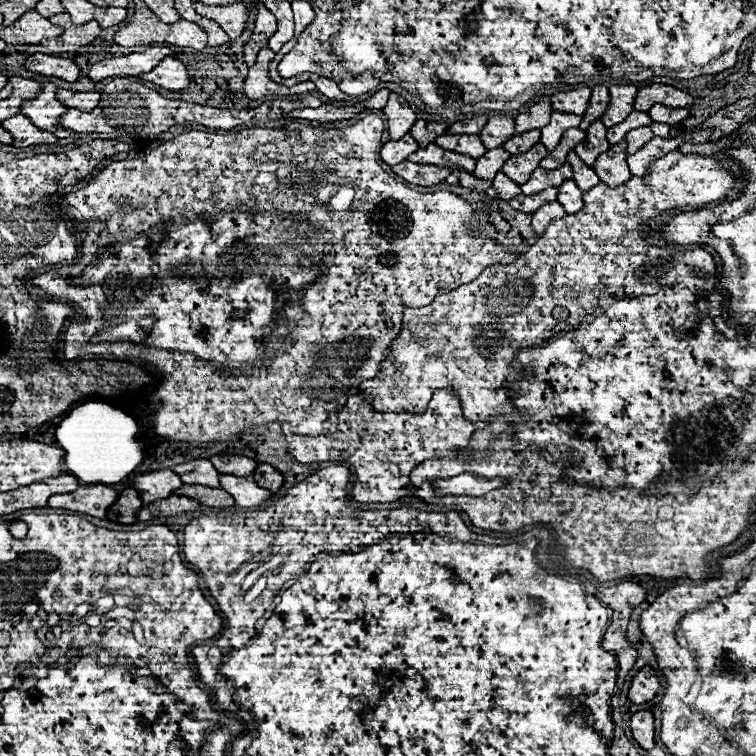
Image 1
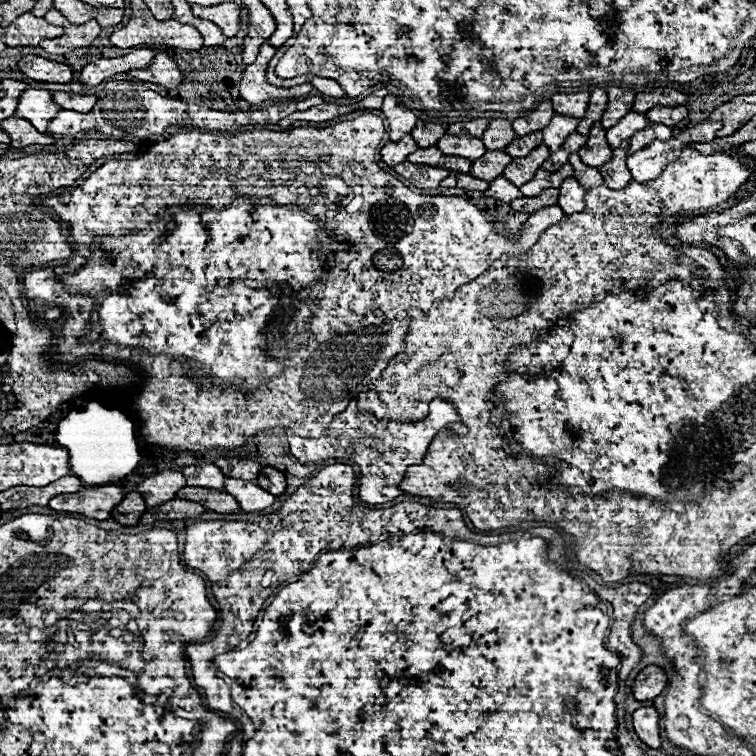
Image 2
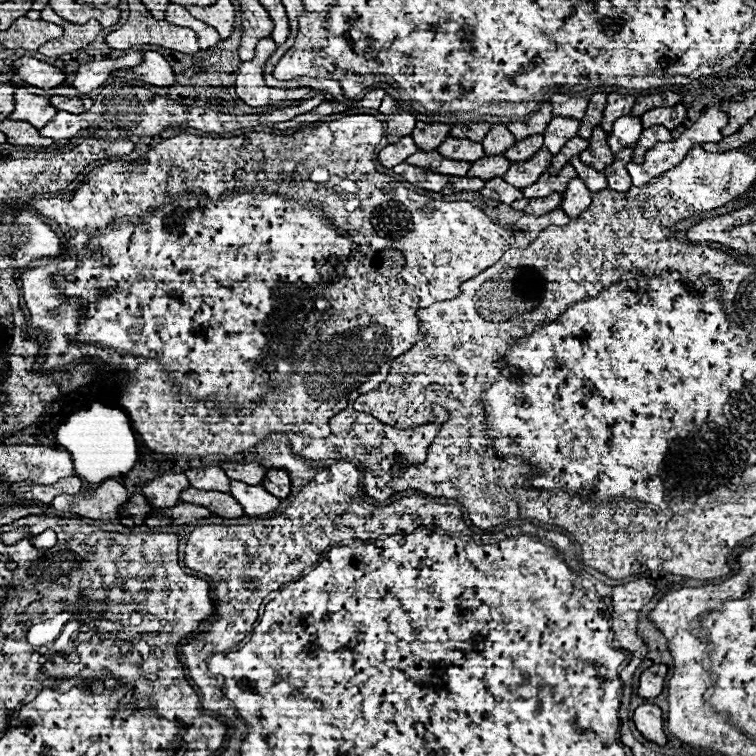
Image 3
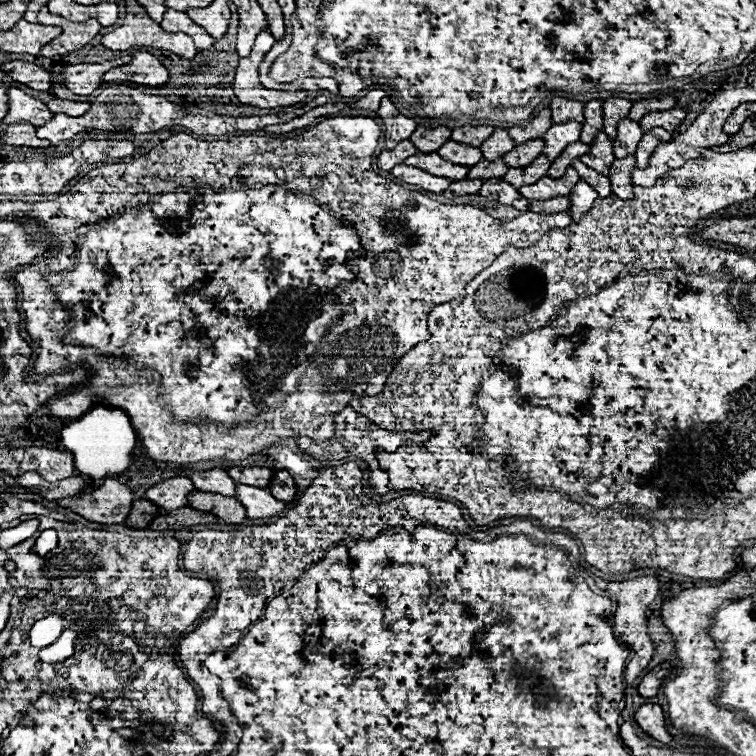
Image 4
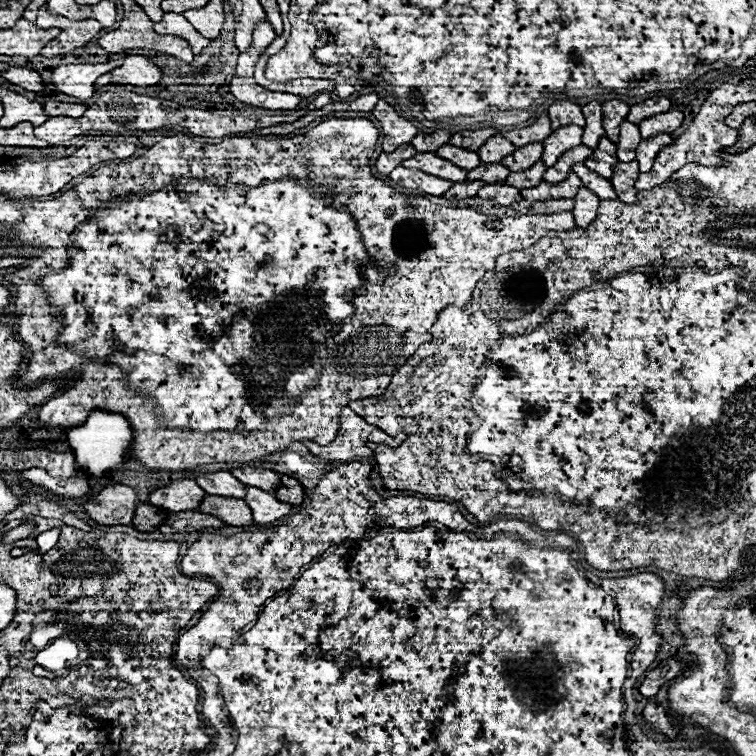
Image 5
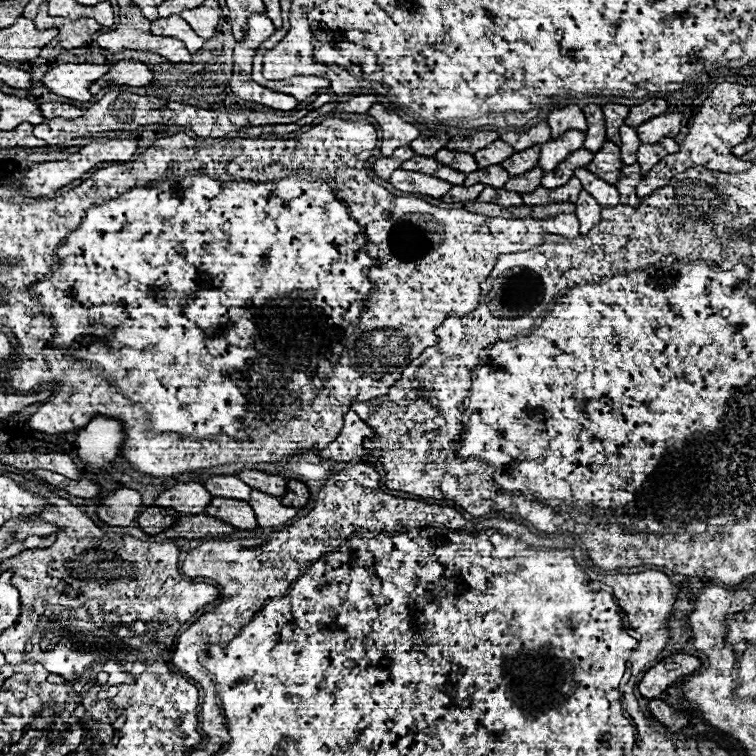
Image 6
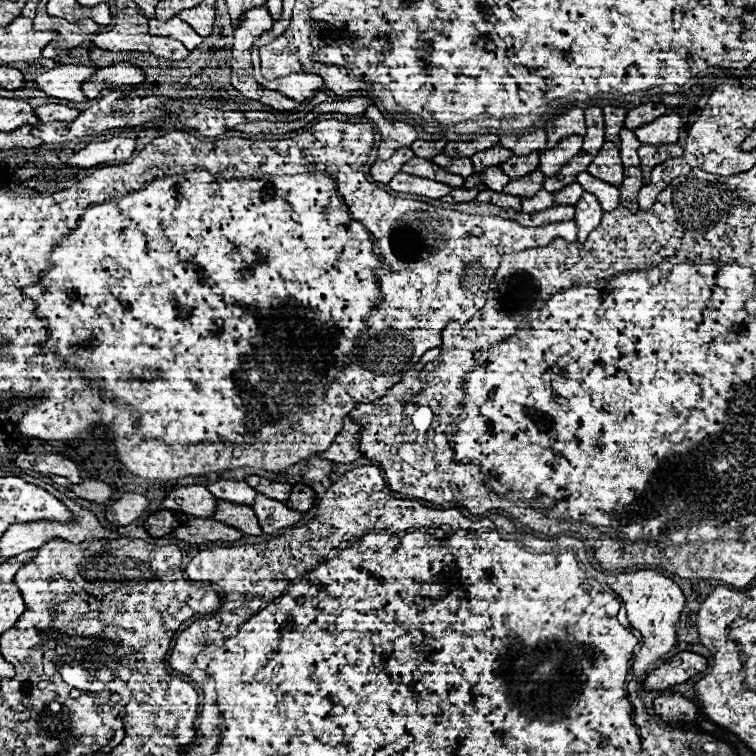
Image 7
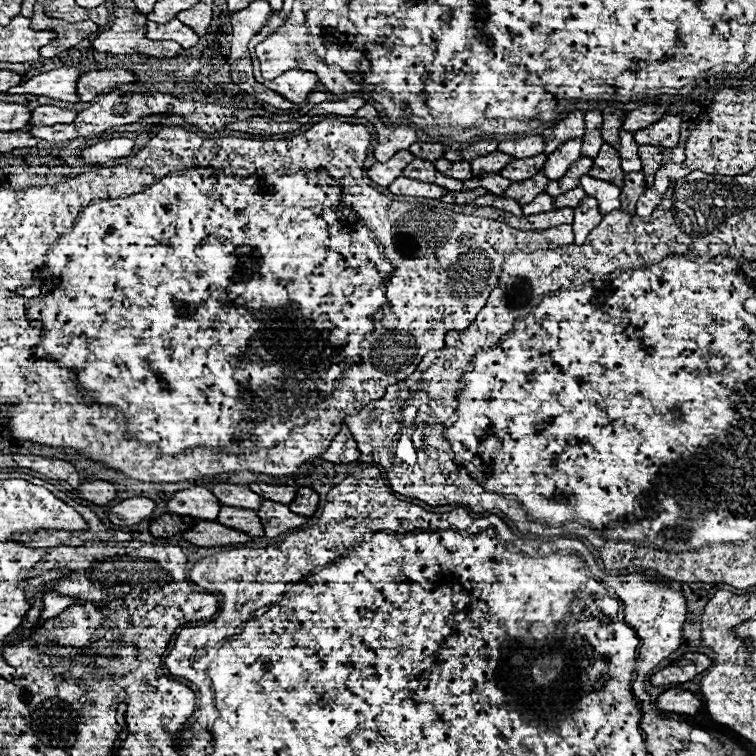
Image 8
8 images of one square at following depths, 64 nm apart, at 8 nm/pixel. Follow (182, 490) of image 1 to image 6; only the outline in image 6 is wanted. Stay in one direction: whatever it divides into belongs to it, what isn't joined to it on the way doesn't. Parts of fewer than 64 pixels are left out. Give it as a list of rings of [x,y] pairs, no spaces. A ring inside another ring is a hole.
[[[212,498],[210,504],[206,506],[206,514],[242,530],[254,530],[258,526],[250,504],[244,500]]]

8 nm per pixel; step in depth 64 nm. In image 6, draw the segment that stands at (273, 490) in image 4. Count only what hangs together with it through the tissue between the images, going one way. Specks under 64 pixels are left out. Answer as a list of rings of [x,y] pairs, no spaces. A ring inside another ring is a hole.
[[[298,480],[286,482],[286,494],[282,498],[282,504],[294,506],[294,508],[304,508],[308,504],[308,498],[310,498],[308,488],[302,482],[298,482]]]

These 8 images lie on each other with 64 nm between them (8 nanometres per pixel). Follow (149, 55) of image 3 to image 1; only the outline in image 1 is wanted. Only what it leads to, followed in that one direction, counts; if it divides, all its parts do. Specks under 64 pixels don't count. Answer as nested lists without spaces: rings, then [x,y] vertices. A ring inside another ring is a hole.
[[[166,56],[152,72],[142,74],[140,78],[172,92],[180,92],[190,86],[190,76],[186,72],[186,66],[180,60],[174,60],[172,56]]]

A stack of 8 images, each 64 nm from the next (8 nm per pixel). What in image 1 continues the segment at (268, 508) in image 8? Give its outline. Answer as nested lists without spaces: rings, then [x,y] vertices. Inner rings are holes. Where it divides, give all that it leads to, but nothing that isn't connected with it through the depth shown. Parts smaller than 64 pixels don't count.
[[[220,474],[220,488],[230,492],[238,506],[260,506],[270,500],[270,490],[260,488],[252,478],[242,478],[234,474]]]

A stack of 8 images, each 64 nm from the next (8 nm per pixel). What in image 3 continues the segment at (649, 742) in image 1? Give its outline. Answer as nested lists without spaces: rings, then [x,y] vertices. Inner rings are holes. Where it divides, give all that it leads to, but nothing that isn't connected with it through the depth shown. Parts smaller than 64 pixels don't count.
[[[642,704],[634,710],[634,716],[632,716],[638,732],[658,744],[658,746],[664,746],[666,744],[666,736],[664,736],[664,730],[662,730],[662,710],[656,706],[656,704]]]

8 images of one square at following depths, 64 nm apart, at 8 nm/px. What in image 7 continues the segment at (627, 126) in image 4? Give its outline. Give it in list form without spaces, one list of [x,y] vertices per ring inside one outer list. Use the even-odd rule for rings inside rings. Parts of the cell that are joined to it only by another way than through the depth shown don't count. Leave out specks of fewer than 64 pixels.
[[[622,128],[622,132],[620,132],[620,156],[622,156],[624,166],[640,166],[638,148],[640,148],[640,142],[634,136],[634,132],[630,132],[628,128]]]

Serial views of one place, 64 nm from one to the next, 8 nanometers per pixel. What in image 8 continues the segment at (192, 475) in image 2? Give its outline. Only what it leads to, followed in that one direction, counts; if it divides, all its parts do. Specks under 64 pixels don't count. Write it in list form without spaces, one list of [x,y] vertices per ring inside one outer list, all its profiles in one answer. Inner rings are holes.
[[[216,484],[212,492],[226,506],[238,506],[238,508],[250,508],[250,510],[256,510],[262,500],[256,492],[252,492],[248,486],[242,486],[242,484]]]

